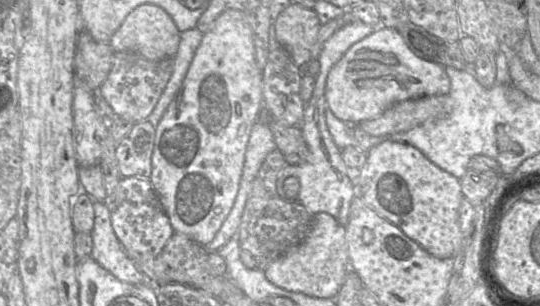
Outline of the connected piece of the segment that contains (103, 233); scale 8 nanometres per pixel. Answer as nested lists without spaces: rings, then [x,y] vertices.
[[[94,201],[94,227],[91,231],[91,257],[120,281],[129,284],[149,283],[135,266],[116,237],[111,225],[110,211],[101,201]]]

